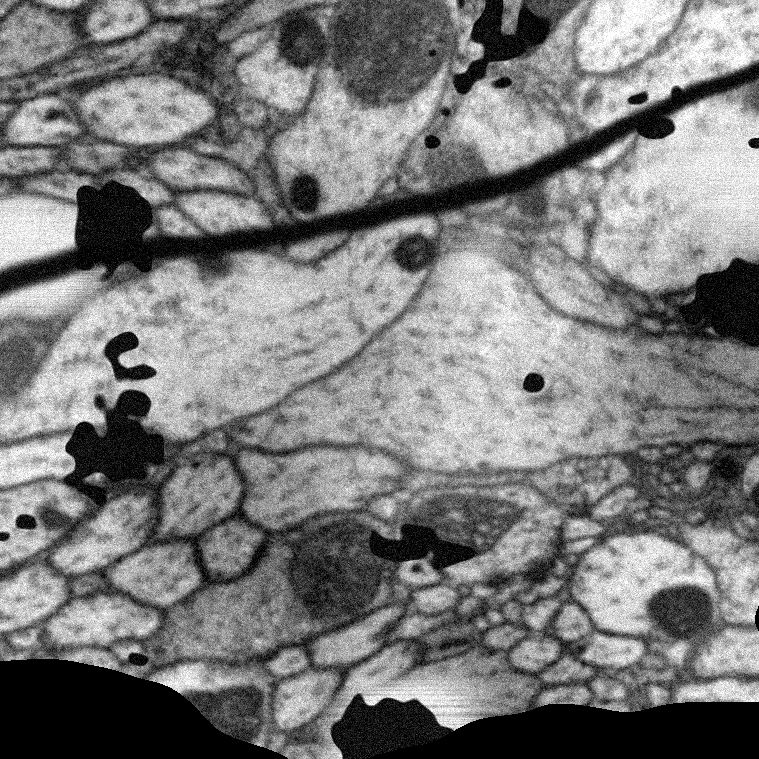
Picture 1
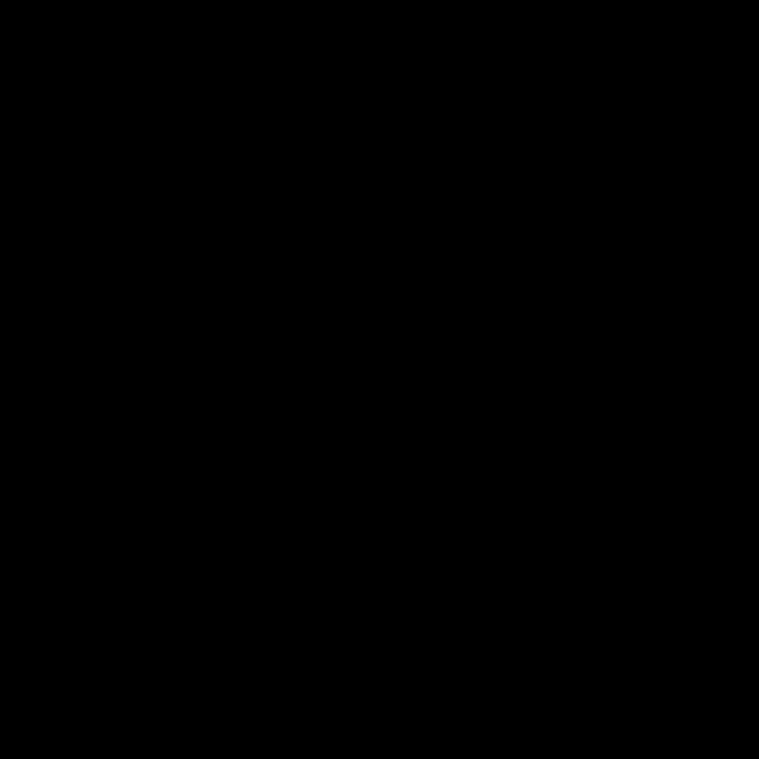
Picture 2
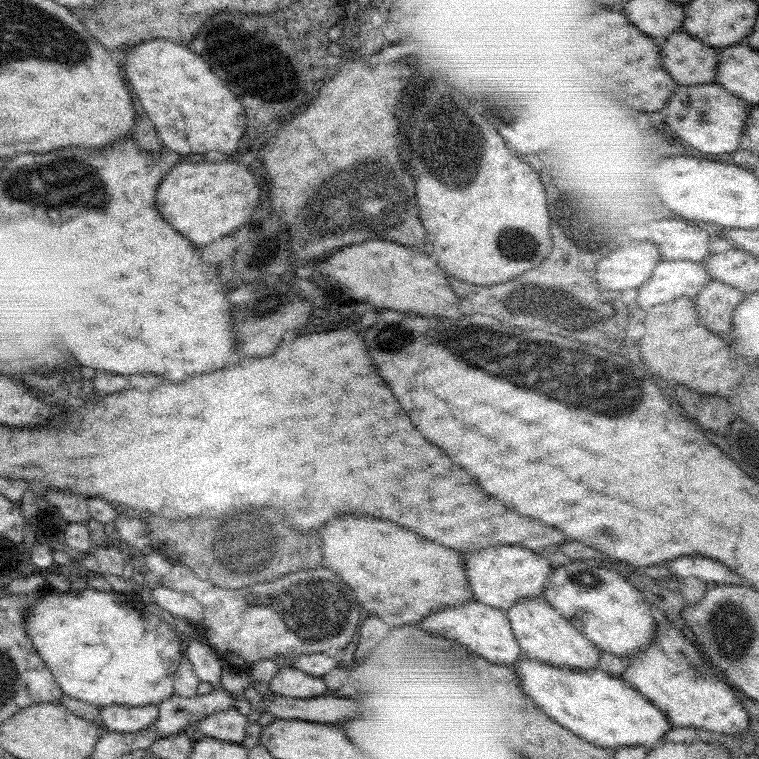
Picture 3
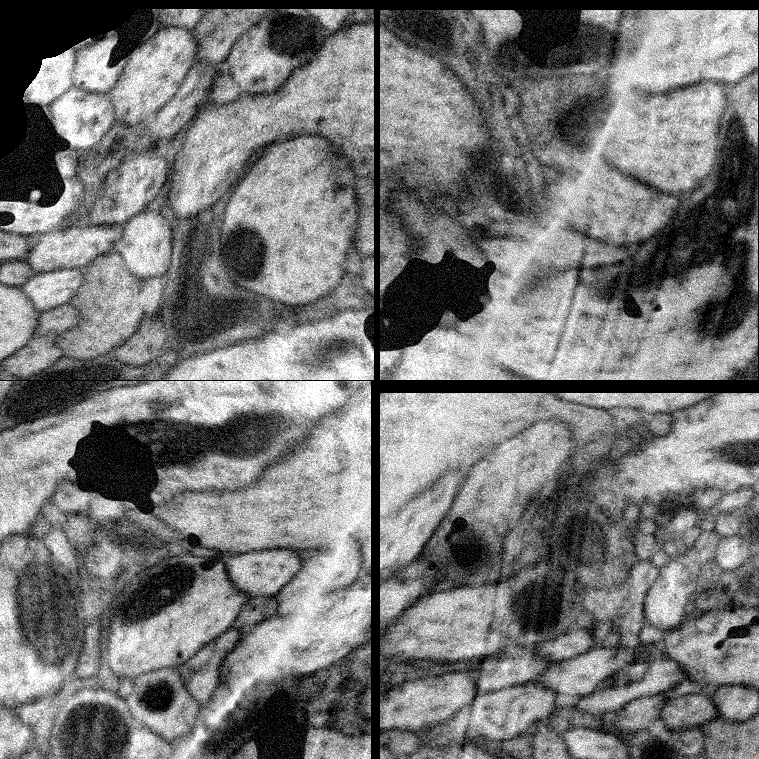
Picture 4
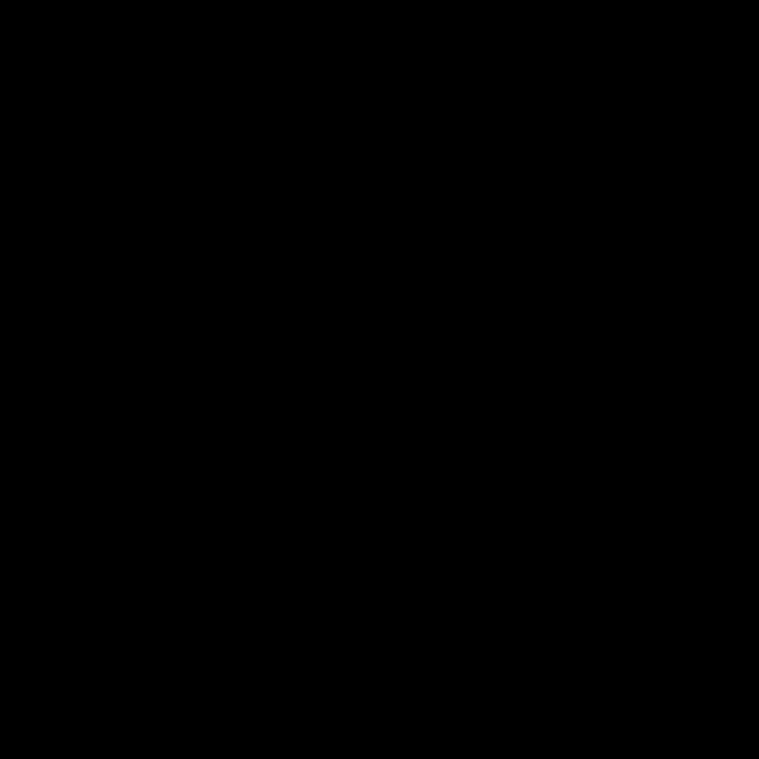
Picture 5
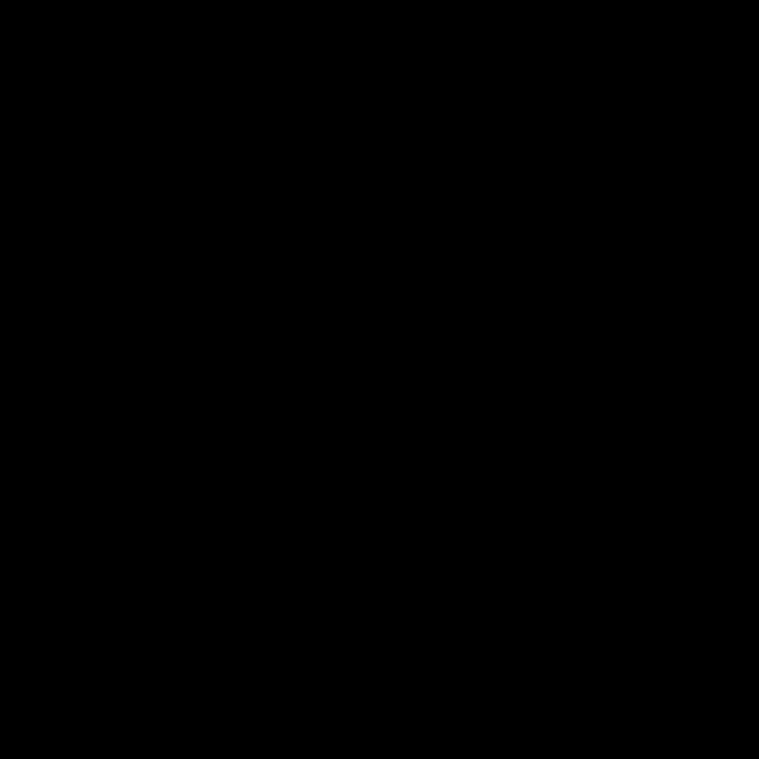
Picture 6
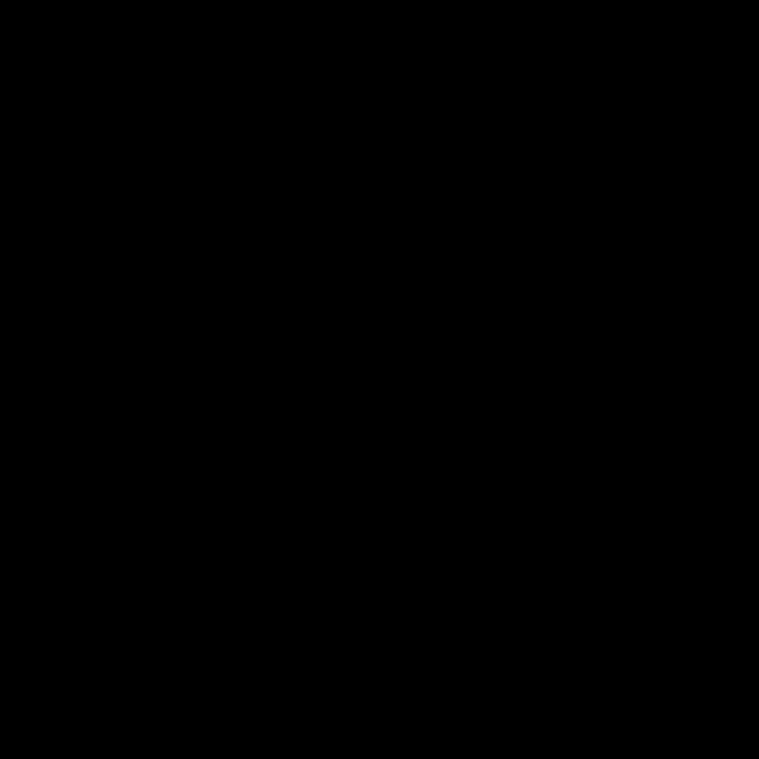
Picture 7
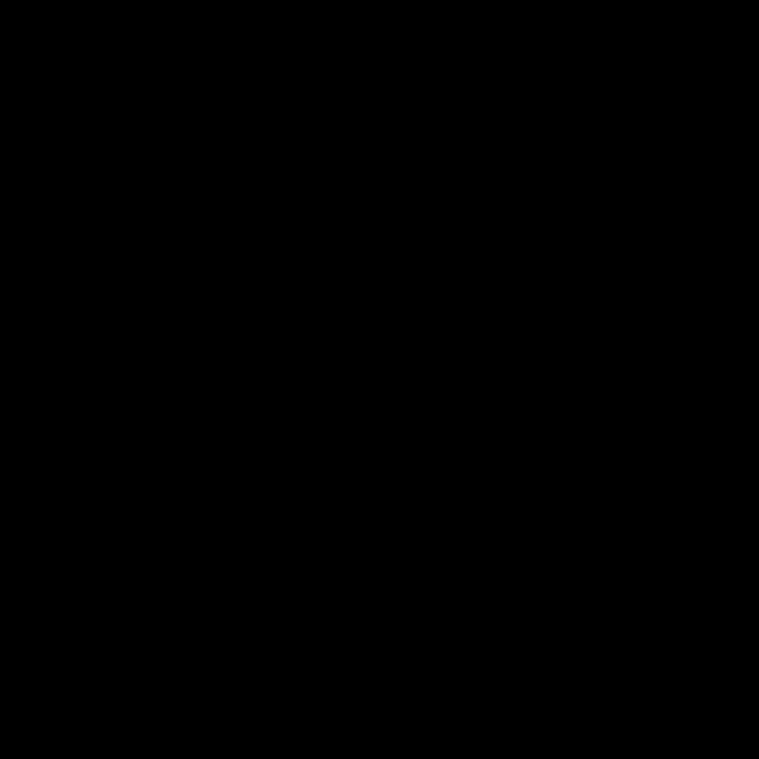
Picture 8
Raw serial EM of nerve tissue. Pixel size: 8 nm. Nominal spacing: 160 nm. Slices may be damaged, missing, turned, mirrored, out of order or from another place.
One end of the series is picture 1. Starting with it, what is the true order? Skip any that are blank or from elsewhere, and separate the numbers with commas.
1, 3, 4

